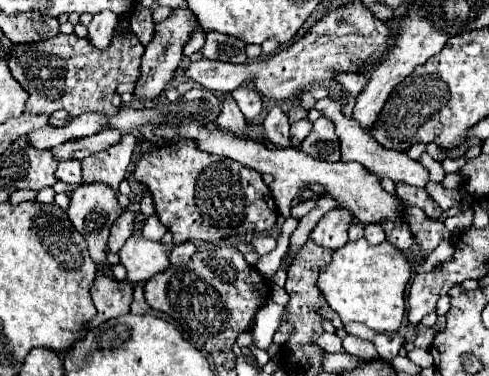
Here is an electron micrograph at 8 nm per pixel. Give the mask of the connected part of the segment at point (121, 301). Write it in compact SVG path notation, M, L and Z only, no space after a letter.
M101 272L97 274L91 296L97 308L97 316L89 322L89 328L95 328L103 324L105 320L111 320L115 316L123 316L129 312L133 302L133 284L131 282L119 282L111 274Z

